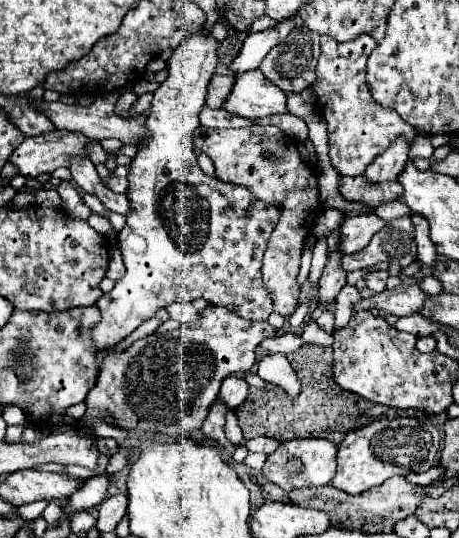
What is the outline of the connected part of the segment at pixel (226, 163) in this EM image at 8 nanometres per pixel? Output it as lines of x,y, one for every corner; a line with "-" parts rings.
255,125
245,129
207,129
197,127
193,133
193,147
207,153
215,165
219,181
247,187
257,199
281,209
281,221
271,233
265,257
263,257
263,283
273,299
273,311
285,319
295,311
300,288
297,285
301,249
305,245
305,233
319,211
317,175
311,171
291,143
291,139
273,125

